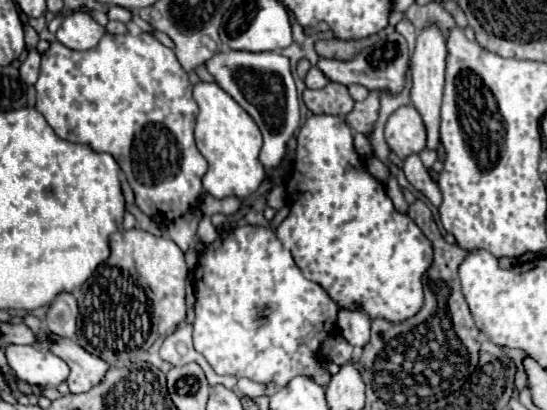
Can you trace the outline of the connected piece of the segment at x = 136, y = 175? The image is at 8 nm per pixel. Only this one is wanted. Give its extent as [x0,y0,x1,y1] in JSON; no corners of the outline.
[36,33,208,225]

